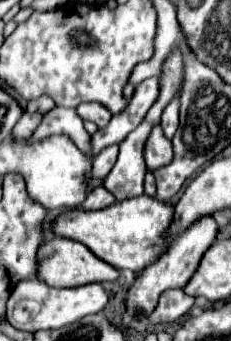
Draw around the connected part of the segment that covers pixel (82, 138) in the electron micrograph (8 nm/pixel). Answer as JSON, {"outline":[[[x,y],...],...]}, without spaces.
{"outline":[[[57,107],[57,109],[51,109],[45,117],[43,117],[43,123],[39,125],[39,129],[35,131],[35,135],[30,137],[31,141],[39,141],[47,135],[53,135],[53,133],[67,133],[75,143],[77,147],[89,155],[93,159],[93,155],[89,153],[91,149],[91,135],[85,131],[83,127],[83,119],[77,115],[75,109],[63,109],[63,107]]]}

